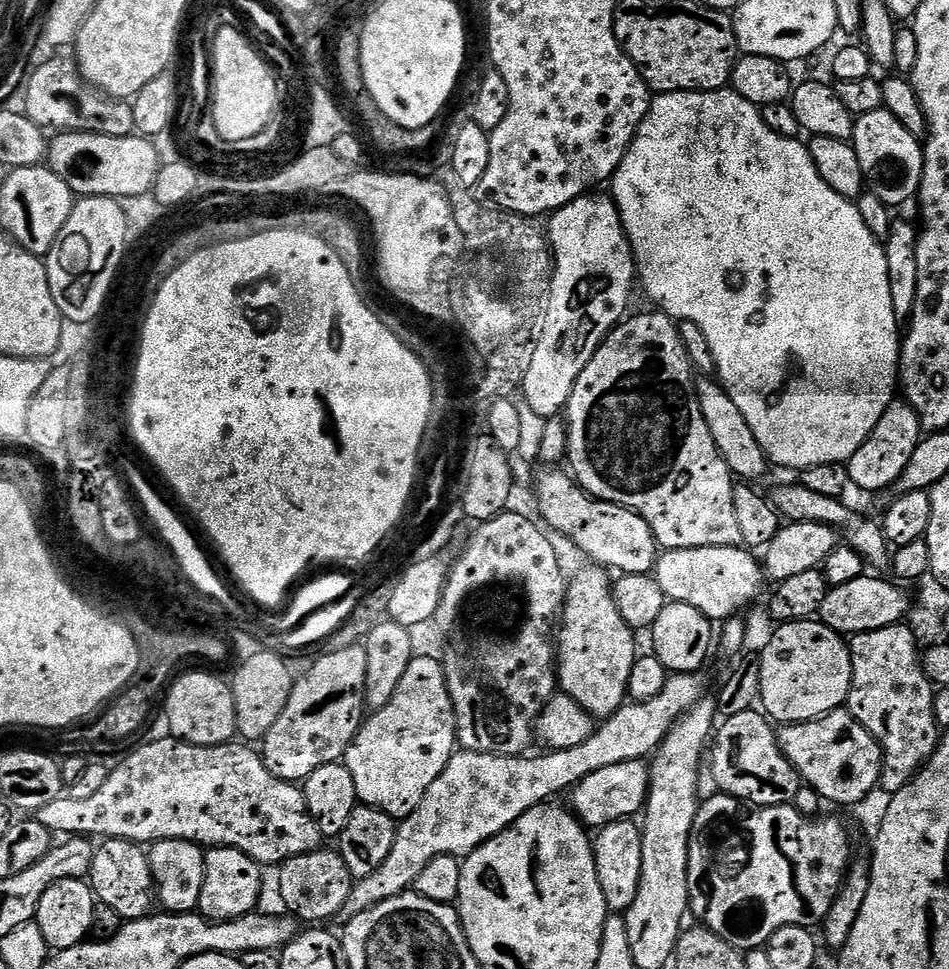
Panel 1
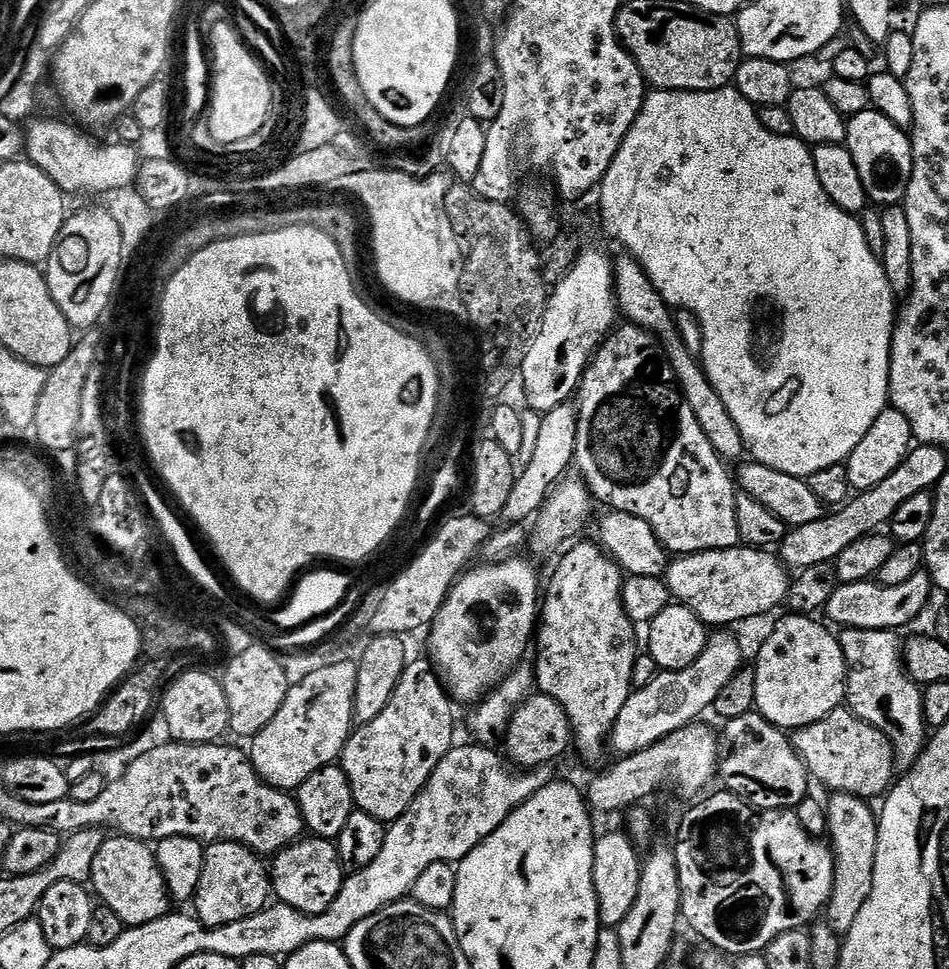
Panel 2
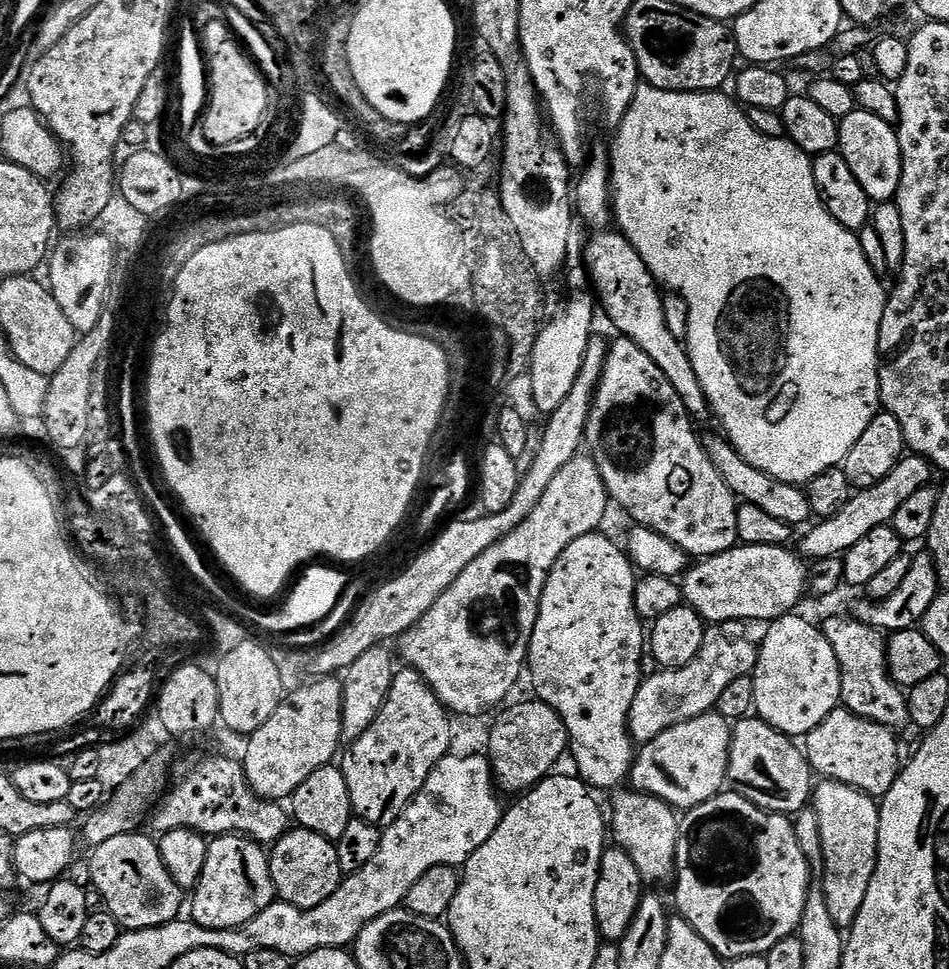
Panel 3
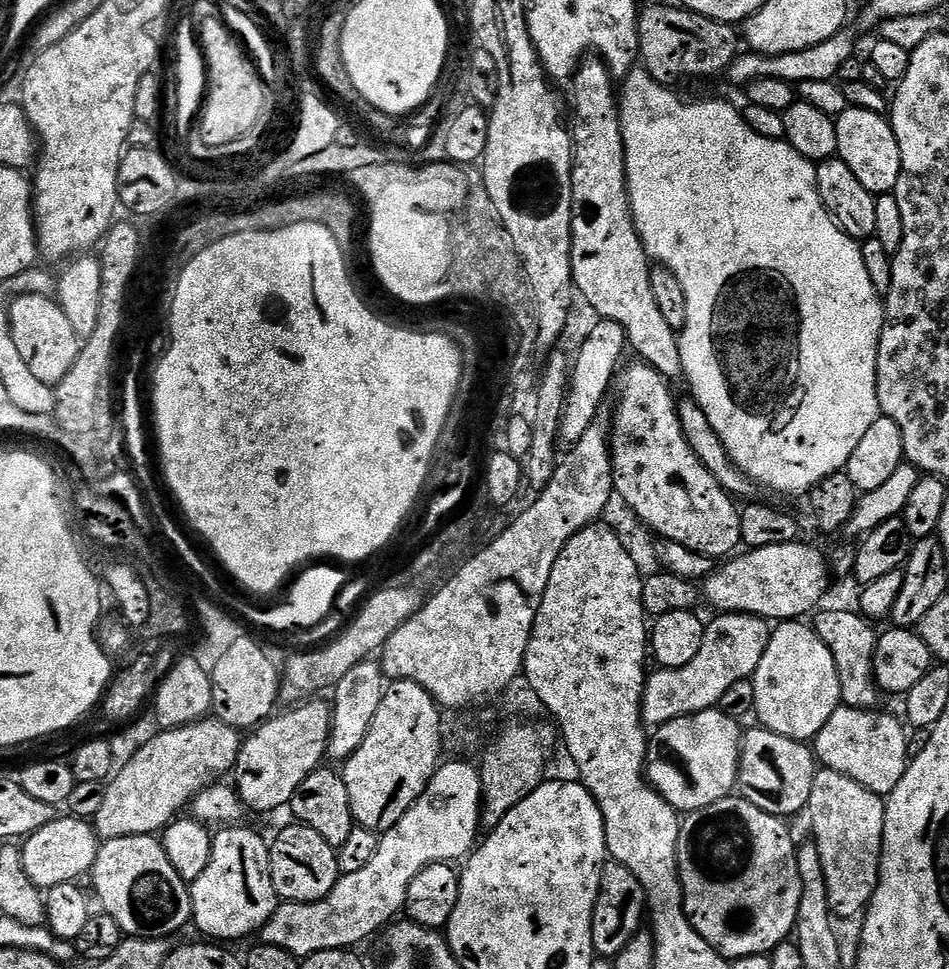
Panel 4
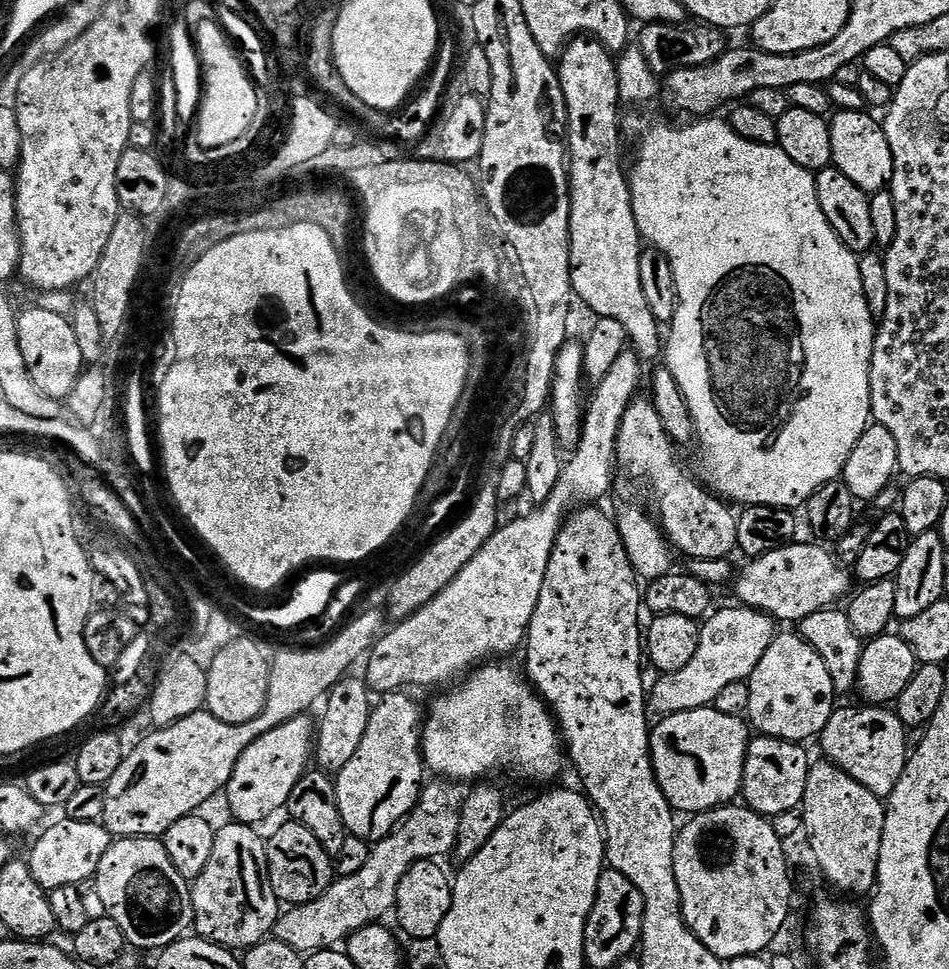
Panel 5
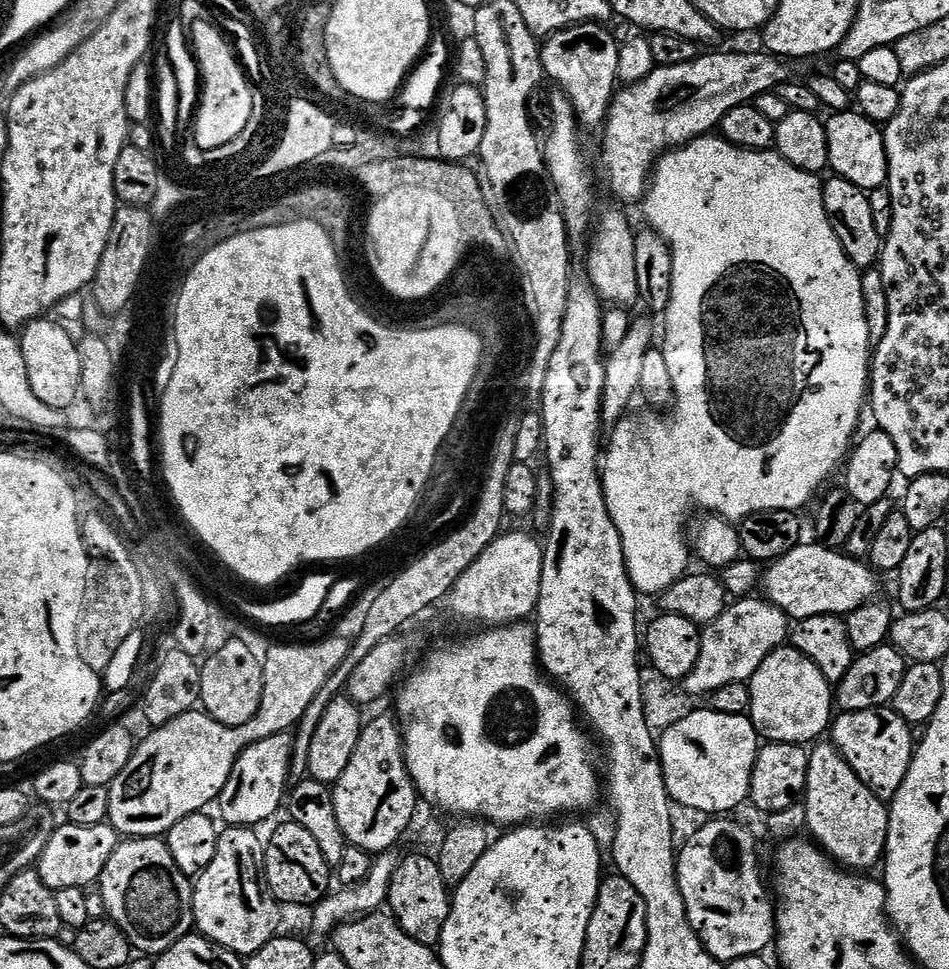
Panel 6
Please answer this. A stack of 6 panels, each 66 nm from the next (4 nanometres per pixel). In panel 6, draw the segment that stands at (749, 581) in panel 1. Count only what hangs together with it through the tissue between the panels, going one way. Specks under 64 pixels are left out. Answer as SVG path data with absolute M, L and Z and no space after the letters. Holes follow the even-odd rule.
M801 542L784 557L769 563L762 576L763 595L783 610L789 621L822 614L844 618L877 595L877 573L864 560L854 560L835 548L824 548L819 542L811 543Z

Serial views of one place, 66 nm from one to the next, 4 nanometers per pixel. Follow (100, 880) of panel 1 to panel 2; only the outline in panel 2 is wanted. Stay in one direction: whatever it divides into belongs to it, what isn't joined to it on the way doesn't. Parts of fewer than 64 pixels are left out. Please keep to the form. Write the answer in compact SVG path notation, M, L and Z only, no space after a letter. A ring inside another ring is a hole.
M119 834L105 839L92 863L91 887L102 899L103 907L114 910L124 925L137 928L169 915L170 893L162 870L156 861L156 853L145 841L133 840Z

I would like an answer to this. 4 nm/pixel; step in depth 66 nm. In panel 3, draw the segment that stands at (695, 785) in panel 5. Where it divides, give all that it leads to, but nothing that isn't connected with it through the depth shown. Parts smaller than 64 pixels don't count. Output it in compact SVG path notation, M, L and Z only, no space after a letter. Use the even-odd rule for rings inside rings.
M716 711L670 726L639 749L632 765L630 784L637 792L657 796L673 809L687 810L719 796L728 778L728 751L732 724Z

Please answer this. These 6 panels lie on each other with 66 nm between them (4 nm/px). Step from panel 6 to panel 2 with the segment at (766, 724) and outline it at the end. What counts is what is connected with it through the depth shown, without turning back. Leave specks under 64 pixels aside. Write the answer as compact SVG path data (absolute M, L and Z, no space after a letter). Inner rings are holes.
M795 614L785 615L785 620L780 620L772 628L772 633L764 640L764 645L760 648L760 653L756 656L754 667L756 669L756 685L754 686L754 698L756 699L755 711L759 712L762 718L766 718L775 728L783 728L785 730L795 730L805 728L811 724L816 724L820 720L825 720L835 708L841 707L845 703L848 695L848 667L846 666L846 658L842 654L842 646L840 645L839 635L827 623L819 624L819 619L812 616L798 616Z

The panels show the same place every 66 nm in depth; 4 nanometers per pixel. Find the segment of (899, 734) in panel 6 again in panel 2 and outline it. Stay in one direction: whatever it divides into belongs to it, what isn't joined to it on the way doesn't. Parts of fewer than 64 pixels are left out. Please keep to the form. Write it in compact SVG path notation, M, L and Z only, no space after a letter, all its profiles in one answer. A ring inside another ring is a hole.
M841 706L820 720L805 728L795 729L791 737L792 745L800 760L808 769L809 777L826 787L833 793L845 792L851 796L859 796L861 800L871 801L872 796L883 797L894 783L897 775L896 755L892 753L892 744L874 726Z

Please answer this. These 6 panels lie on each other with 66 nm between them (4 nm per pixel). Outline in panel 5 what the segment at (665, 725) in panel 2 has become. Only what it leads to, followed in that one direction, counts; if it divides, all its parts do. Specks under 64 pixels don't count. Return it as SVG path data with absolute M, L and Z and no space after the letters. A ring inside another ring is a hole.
M724 608L713 611L700 624L698 651L694 658L682 666L682 670L659 677L660 681L650 688L650 708L661 717L682 710L707 708L715 705L718 694L730 682L747 681L752 672L762 662L762 654L770 650L770 642L778 635L777 621L758 611L757 608Z

